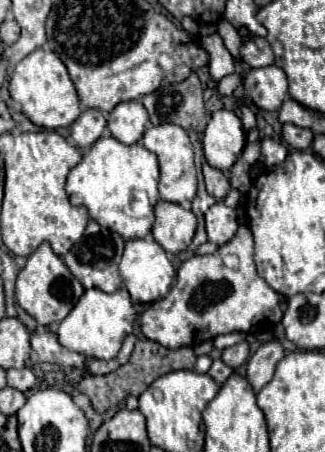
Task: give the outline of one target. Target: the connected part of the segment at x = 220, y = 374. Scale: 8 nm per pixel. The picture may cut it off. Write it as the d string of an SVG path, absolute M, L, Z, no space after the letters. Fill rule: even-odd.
M221 359L213 361L211 369L207 371L207 375L209 375L209 377L213 377L217 383L225 383L225 381L229 379L229 375L231 375L231 373L233 373L233 369L231 369L231 367L227 367Z

